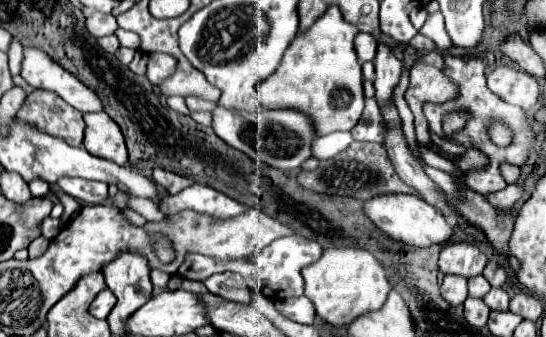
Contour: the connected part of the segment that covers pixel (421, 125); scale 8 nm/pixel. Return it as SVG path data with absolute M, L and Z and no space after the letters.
M421 60L413 62L405 100L411 108L411 112L415 114L417 142L423 148L433 150L439 156L445 156L445 152L441 152L441 148L437 148L437 144L433 144L429 140L429 122L423 116L423 104L427 104L427 102L441 104L441 102L449 102L455 98L457 98L457 84L453 84L453 80L449 80L449 76L445 76L445 72L437 70L431 64L425 64Z

